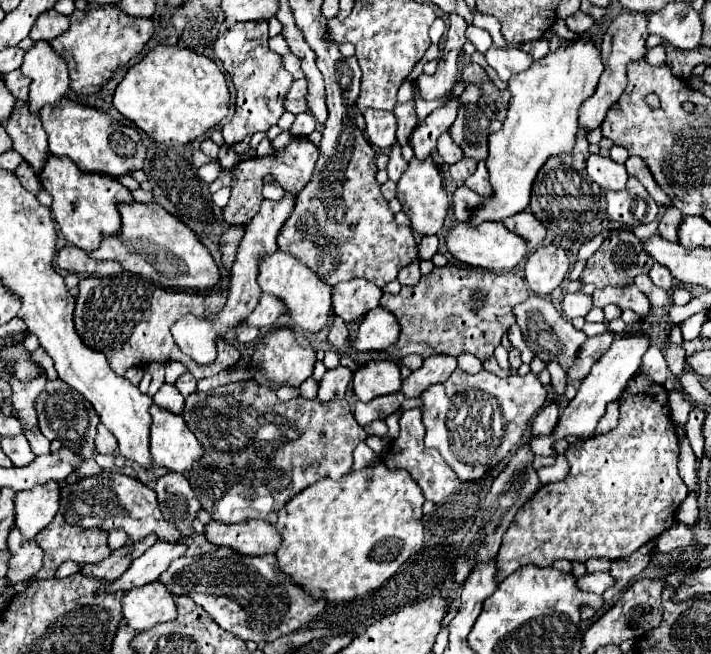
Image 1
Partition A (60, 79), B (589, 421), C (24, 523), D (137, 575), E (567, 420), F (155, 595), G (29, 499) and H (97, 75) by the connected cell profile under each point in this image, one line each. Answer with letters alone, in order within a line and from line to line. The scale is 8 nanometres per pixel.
A
B E
C G
D
F
H

